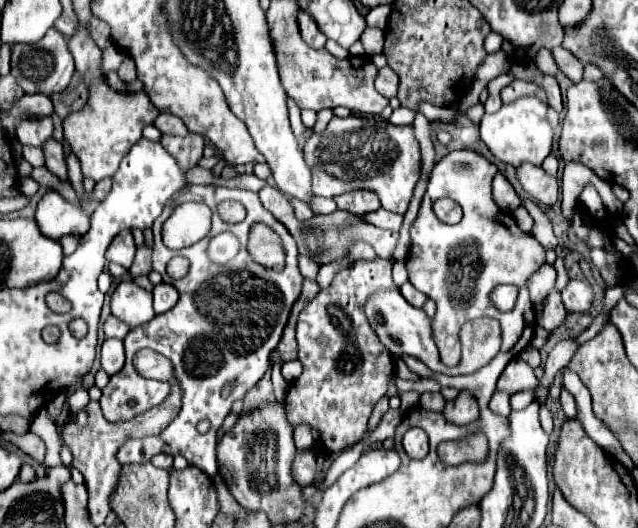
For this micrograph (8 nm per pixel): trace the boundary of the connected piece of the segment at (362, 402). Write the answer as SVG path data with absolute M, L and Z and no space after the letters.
M373 259L373 261L355 261L349 269L341 271L331 287L321 289L319 295L301 311L299 323L297 323L297 343L299 343L299 361L303 363L305 371L303 375L289 385L289 393L285 399L287 415L291 419L291 425L309 423L311 427L317 427L321 431L321 447L329 455L337 455L343 449L355 445L367 431L367 419L371 417L371 411L375 403L387 393L387 385L393 375L393 355L387 347L379 341L375 331L371 329L367 315L361 307L383 289L397 289L391 279L391 259Z

